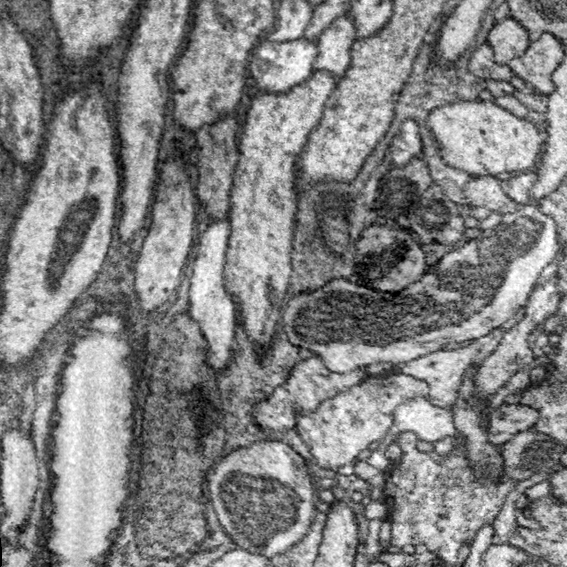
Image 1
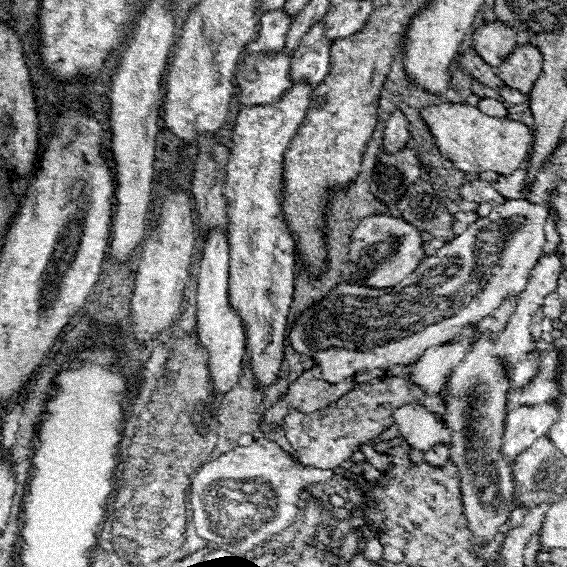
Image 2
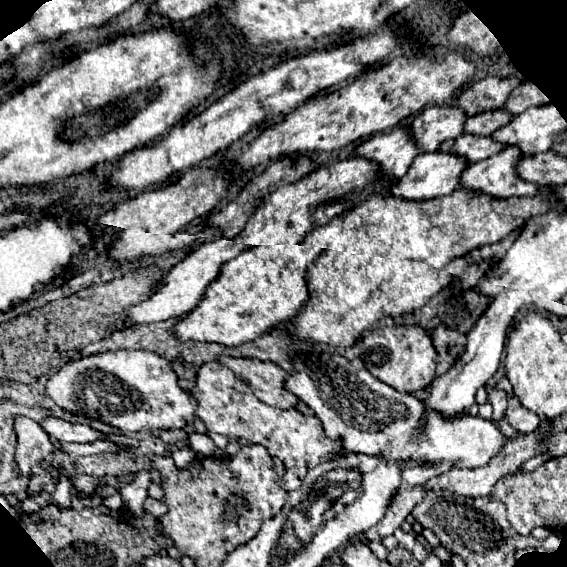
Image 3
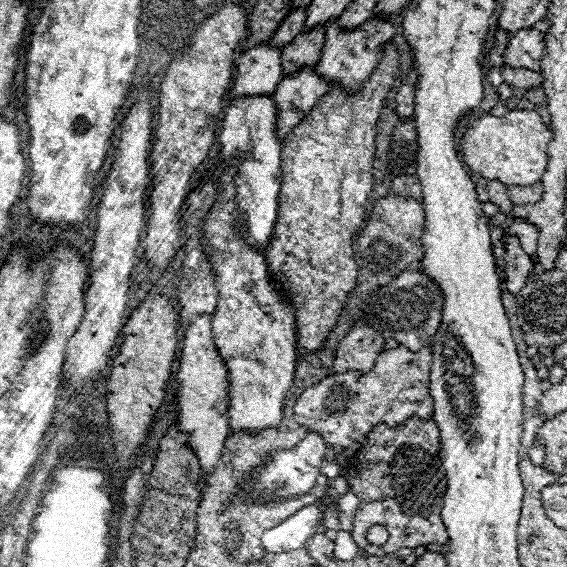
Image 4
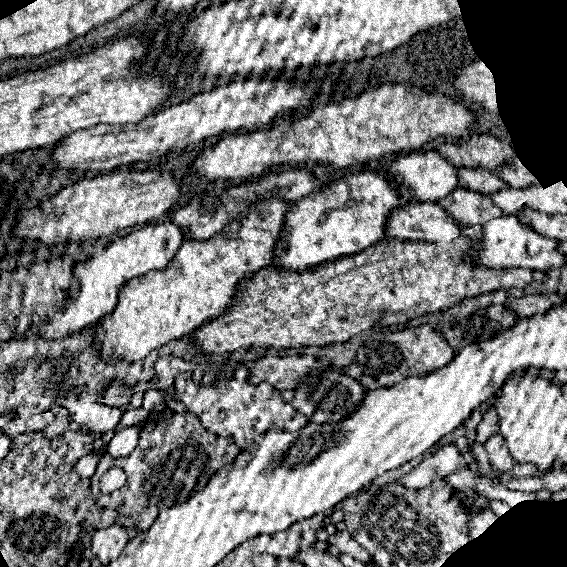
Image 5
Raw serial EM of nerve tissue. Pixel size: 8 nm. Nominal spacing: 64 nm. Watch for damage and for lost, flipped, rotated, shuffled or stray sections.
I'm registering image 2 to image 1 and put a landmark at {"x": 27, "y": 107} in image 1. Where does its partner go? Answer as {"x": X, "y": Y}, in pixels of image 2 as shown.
{"x": 21, "y": 96}

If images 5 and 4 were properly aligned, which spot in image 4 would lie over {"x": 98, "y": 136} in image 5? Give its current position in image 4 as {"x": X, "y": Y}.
{"x": 69, "y": 367}

